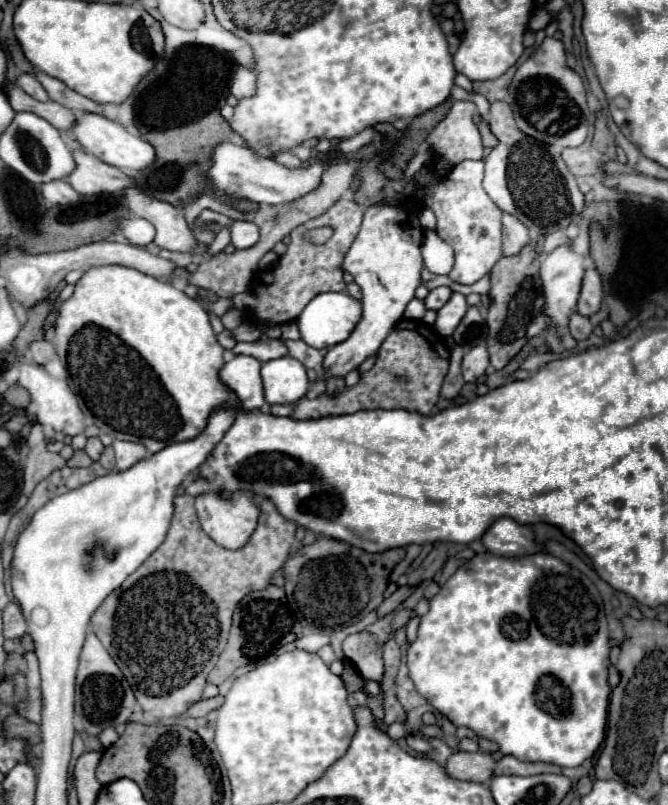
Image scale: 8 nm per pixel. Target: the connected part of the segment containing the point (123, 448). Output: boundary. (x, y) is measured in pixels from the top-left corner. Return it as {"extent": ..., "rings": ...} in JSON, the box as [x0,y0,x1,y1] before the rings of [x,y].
{"extent":[113,440,147,470],"rings":[[[115,440],[113,442],[113,450],[115,450],[115,462],[117,462],[117,470],[125,470],[131,468],[137,460],[147,456],[147,448],[139,442],[123,442],[123,440]]]}

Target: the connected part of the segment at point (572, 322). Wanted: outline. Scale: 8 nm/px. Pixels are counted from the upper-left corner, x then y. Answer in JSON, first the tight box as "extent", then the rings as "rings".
{"extent":[569,312,593,340],"rings":[[[573,312],[569,318],[569,332],[575,340],[585,340],[593,330],[593,324],[589,322],[589,318],[581,316],[579,312]]]}

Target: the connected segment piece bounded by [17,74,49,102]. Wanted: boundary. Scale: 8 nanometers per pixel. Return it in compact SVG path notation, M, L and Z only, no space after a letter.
M21 74L21 76L17 78L17 86L23 88L23 90L25 90L29 96L33 96L35 100L41 100L41 102L47 102L47 100L49 100L45 88L43 88L31 74Z

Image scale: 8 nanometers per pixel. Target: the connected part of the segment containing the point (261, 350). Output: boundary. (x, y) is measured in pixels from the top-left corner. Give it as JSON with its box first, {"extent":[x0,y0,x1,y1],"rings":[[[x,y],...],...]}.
{"extent":[231,336,287,362],"rings":[[[267,336],[259,338],[257,342],[237,342],[235,348],[231,350],[233,354],[245,354],[245,356],[253,356],[259,362],[269,362],[273,358],[281,358],[287,354],[287,348],[281,340],[271,340]]]}

